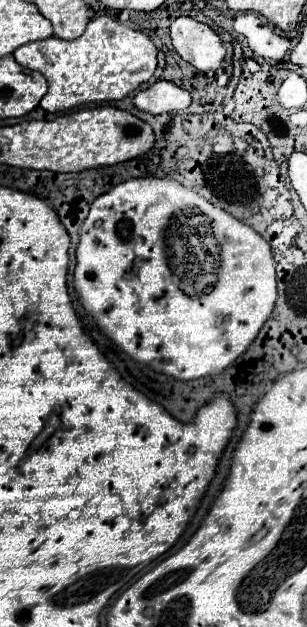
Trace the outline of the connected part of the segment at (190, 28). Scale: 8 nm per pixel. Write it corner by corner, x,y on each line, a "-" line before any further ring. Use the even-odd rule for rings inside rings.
178,17
170,25
170,37
176,53
198,71
216,71
226,55
218,33
192,17

